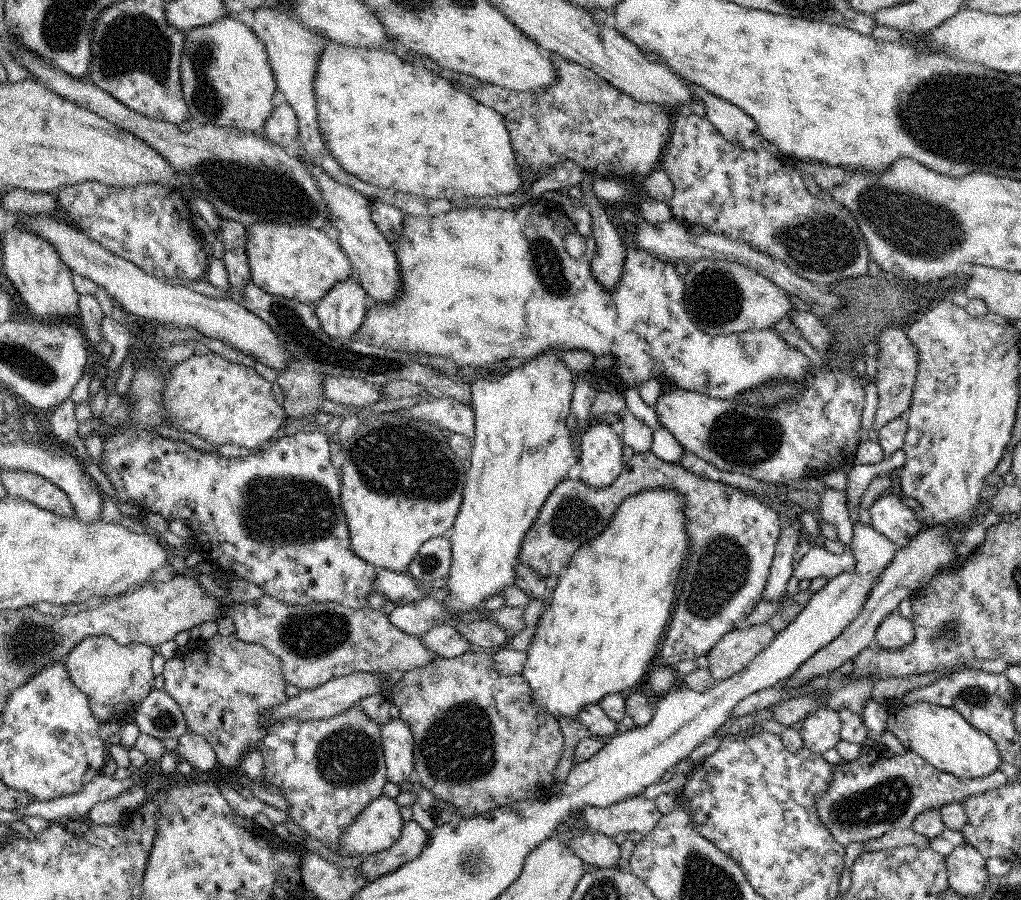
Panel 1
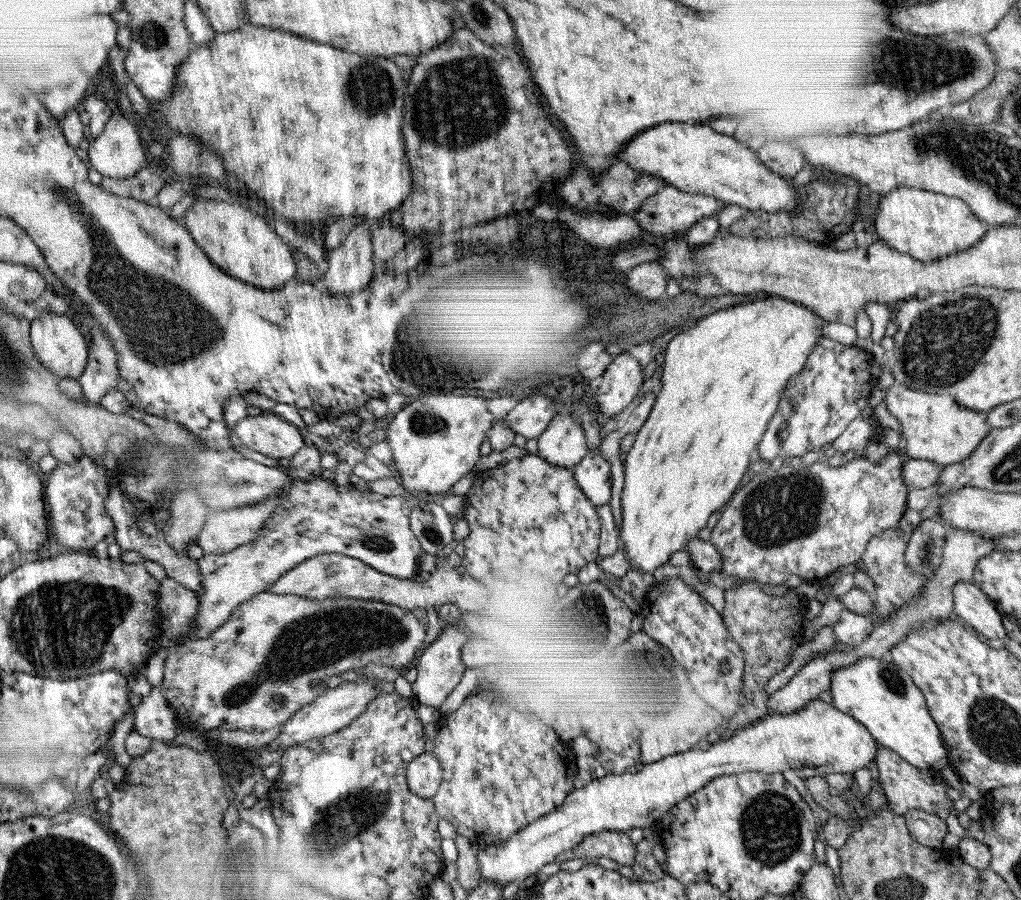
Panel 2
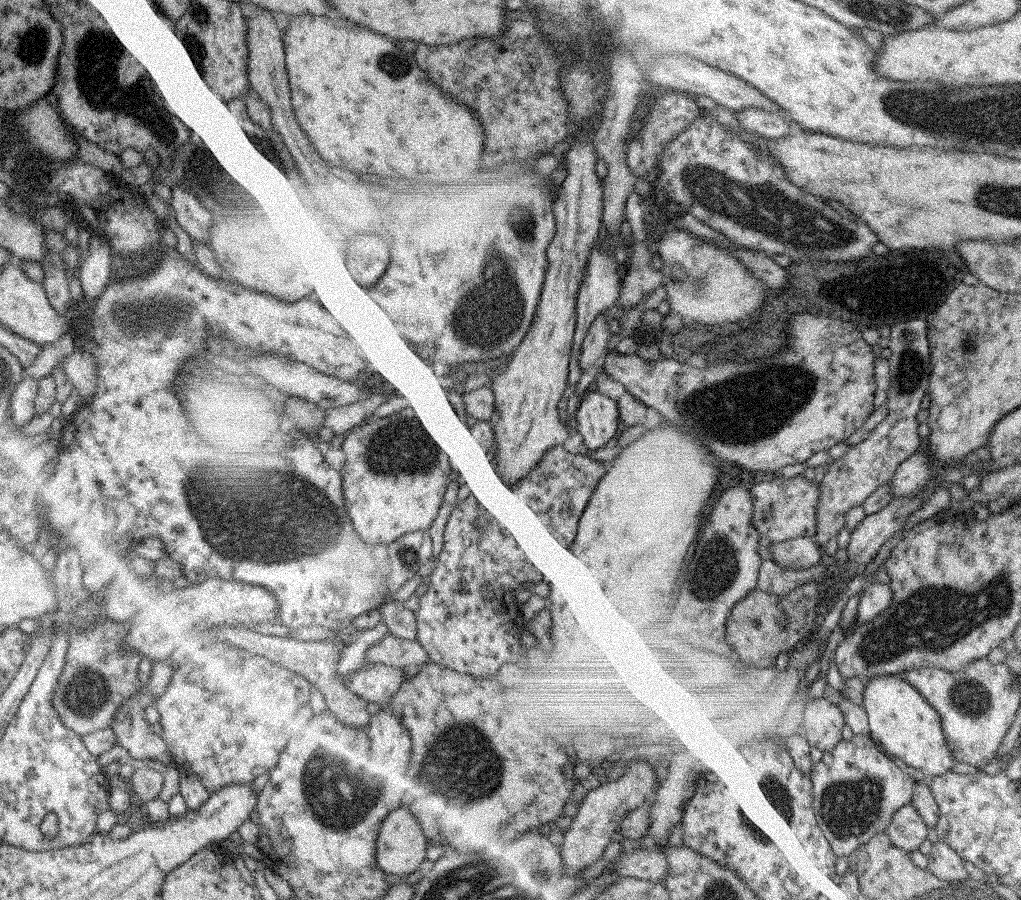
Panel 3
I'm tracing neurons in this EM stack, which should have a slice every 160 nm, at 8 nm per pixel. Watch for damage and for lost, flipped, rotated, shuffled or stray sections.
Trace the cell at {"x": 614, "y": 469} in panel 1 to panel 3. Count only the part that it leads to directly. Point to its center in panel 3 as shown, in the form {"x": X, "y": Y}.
{"x": 597, "y": 418}

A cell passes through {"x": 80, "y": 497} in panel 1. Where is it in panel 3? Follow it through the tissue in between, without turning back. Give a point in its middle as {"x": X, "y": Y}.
{"x": 41, "y": 768}

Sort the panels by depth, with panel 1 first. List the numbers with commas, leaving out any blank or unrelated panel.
1, 3, 2

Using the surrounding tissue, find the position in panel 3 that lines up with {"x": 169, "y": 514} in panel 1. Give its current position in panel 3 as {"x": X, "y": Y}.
{"x": 149, "y": 522}

